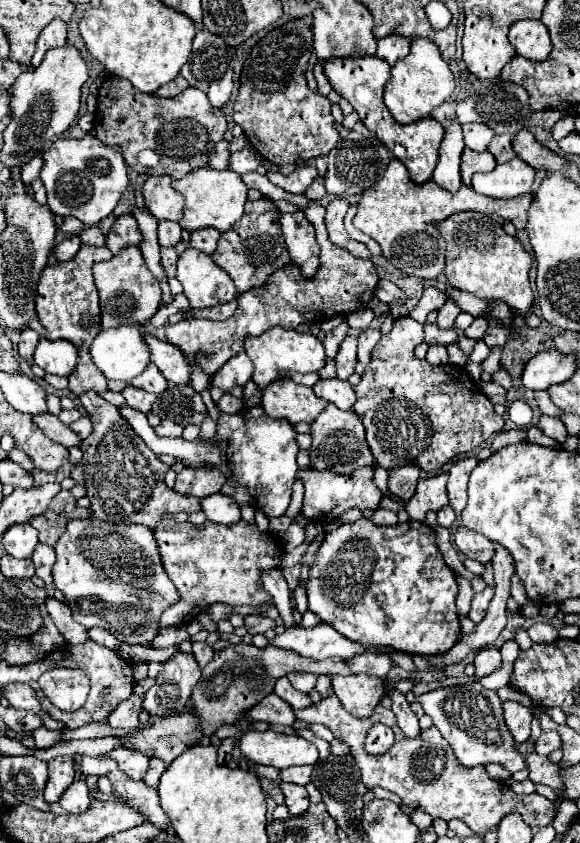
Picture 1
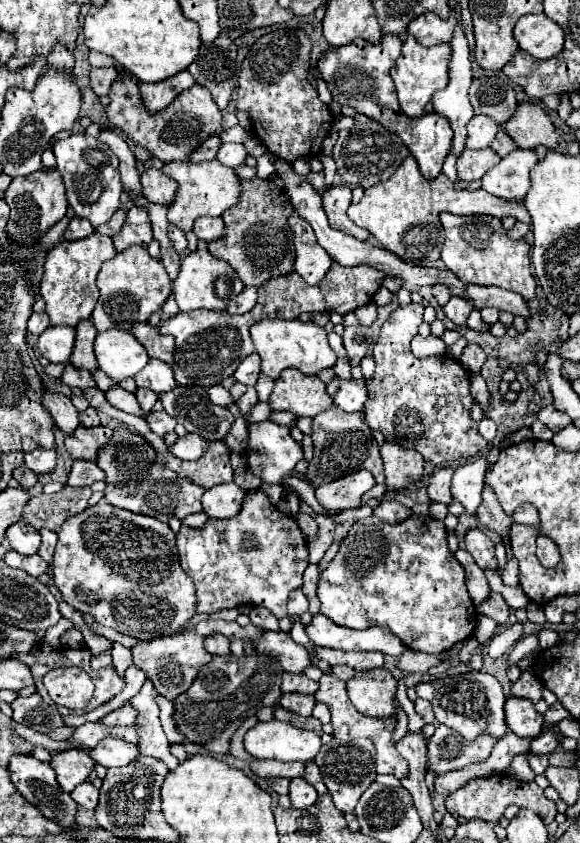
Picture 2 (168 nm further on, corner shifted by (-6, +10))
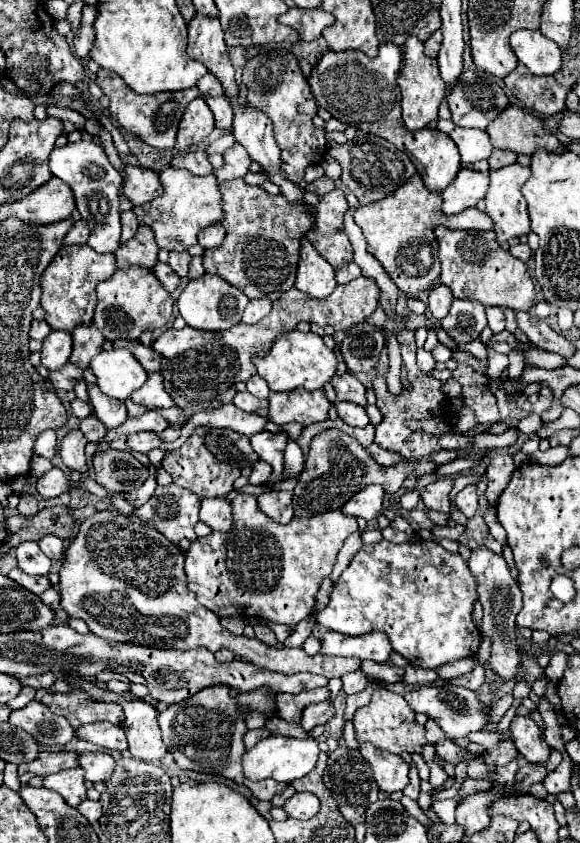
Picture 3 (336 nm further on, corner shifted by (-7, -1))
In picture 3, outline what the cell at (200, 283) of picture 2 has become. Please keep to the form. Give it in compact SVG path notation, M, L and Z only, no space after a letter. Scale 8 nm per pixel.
M205 273L197 279L191 279L185 285L185 289L181 291L181 295L177 299L177 307L179 307L179 313L185 319L185 323L193 329L225 331L225 329L231 329L233 325L237 325L241 321L241 315L243 315L247 301L249 299L245 297L245 293L241 293L231 283L227 283L223 277Z

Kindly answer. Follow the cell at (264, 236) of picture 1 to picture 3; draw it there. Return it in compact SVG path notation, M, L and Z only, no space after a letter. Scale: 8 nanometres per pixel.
M243 179L223 181L219 193L225 211L221 225L227 235L223 245L205 251L205 271L225 277L225 281L241 289L249 299L279 299L295 283L299 239L311 229L311 219L301 205L291 205L283 195L271 197L265 189L251 187Z

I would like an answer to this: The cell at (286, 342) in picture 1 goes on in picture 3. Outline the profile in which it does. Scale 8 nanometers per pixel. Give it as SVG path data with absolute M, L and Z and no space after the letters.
M297 329L283 333L271 345L263 357L253 357L257 373L269 383L271 391L291 391L303 387L307 391L321 389L337 371L337 359L333 351L315 333L301 333Z

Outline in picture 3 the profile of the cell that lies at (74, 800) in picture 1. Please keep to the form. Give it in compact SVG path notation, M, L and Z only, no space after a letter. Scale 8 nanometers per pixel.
M85 799L79 807L77 807L79 811L81 811L81 815L87 819L87 821L97 821L99 817L101 817L101 805L97 803L97 801L89 801L89 799Z

